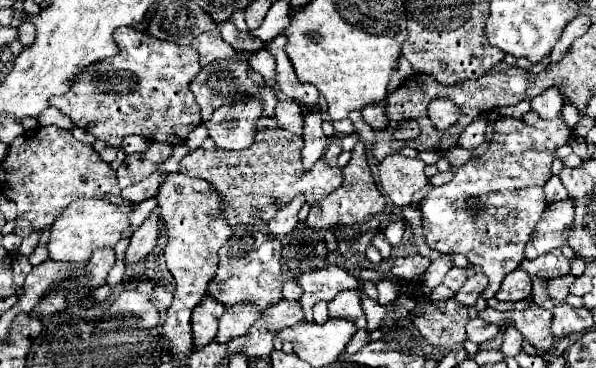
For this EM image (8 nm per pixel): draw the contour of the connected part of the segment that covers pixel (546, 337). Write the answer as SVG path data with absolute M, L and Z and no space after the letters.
M532 304L528 310L510 310L510 312L498 312L494 308L486 308L478 314L480 318L488 320L488 322L496 322L500 324L500 334L496 338L492 338L490 342L482 344L482 350L492 350L492 348L500 348L502 346L502 332L506 330L508 324L512 324L516 330L520 330L520 334L534 344L536 348L540 348L542 352L548 352L554 346L554 336L550 332L552 326L552 316L548 310Z

